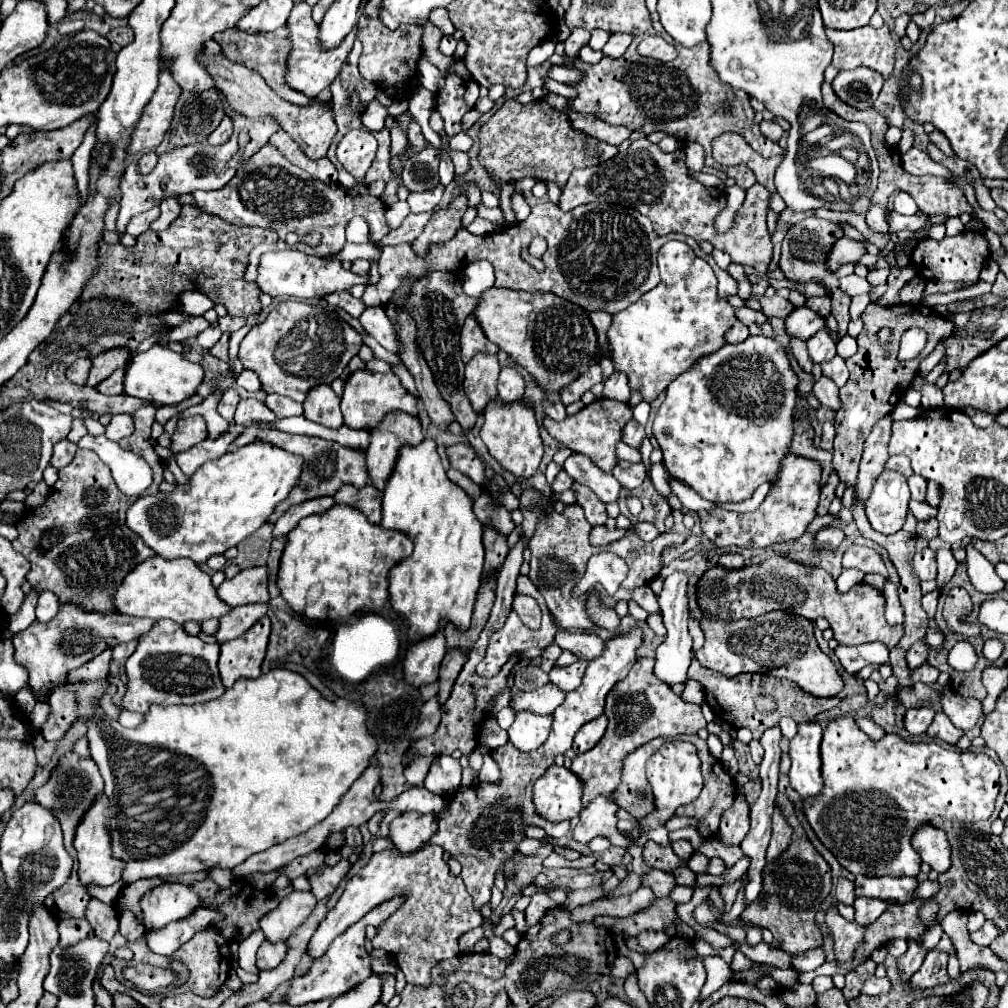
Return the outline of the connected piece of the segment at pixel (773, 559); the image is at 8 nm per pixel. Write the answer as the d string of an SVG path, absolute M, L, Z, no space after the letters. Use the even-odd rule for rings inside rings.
M772 553L766 561L758 565L748 565L742 569L724 569L722 565L712 565L696 583L696 599L702 613L710 619L754 619L770 611L790 611L802 615L810 621L824 617L830 623L838 643L860 645L870 641L882 641L892 649L900 635L902 625L892 627L884 619L884 595L866 583L854 585L848 593L836 591L836 581L828 571L818 565L804 565L782 553Z

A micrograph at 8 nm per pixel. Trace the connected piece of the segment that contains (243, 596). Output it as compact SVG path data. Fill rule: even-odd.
M252 567L242 569L236 577L226 579L218 587L220 599L230 607L246 605L246 603L268 603L268 569Z

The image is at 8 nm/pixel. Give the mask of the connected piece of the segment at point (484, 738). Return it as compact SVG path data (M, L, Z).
M488 719L488 723L484 723L484 727L480 729L478 743L486 749L496 749L508 743L508 733L494 719Z

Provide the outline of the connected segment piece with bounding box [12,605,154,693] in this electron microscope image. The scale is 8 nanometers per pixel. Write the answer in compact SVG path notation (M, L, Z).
M60 605L60 615L52 623L34 621L28 629L12 637L14 643L14 661L28 671L30 687L40 693L44 687L54 687L68 675L70 669L76 669L96 657L106 647L112 647L122 641L138 639L154 627L152 619L130 617L130 615L104 615L96 611L84 611L76 605Z

